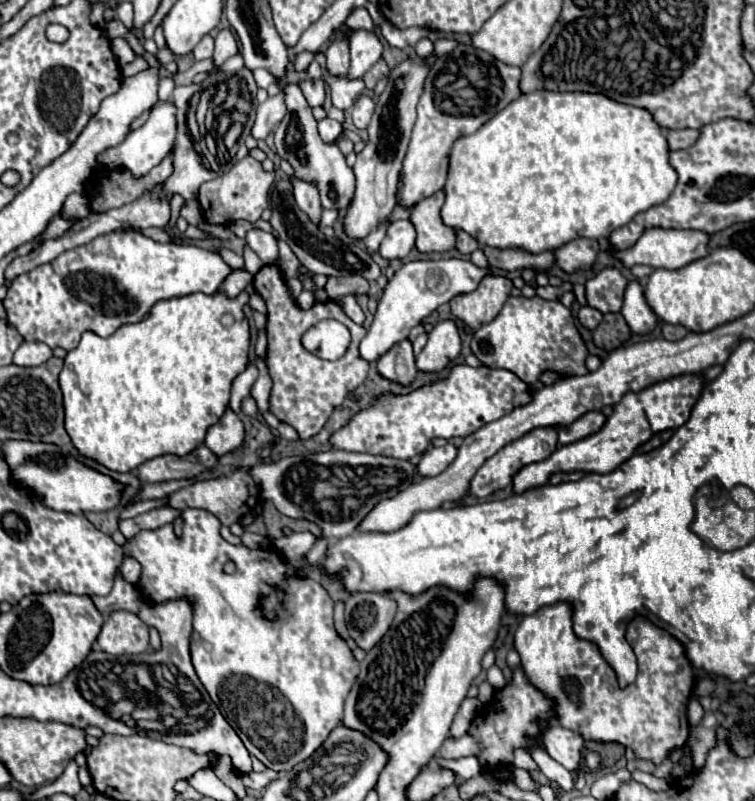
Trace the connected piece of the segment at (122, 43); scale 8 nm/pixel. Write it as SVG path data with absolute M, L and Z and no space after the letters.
M124 37L112 39L112 51L114 51L120 65L126 65L126 63L134 61L134 51L130 49L130 45L128 45L128 41Z

